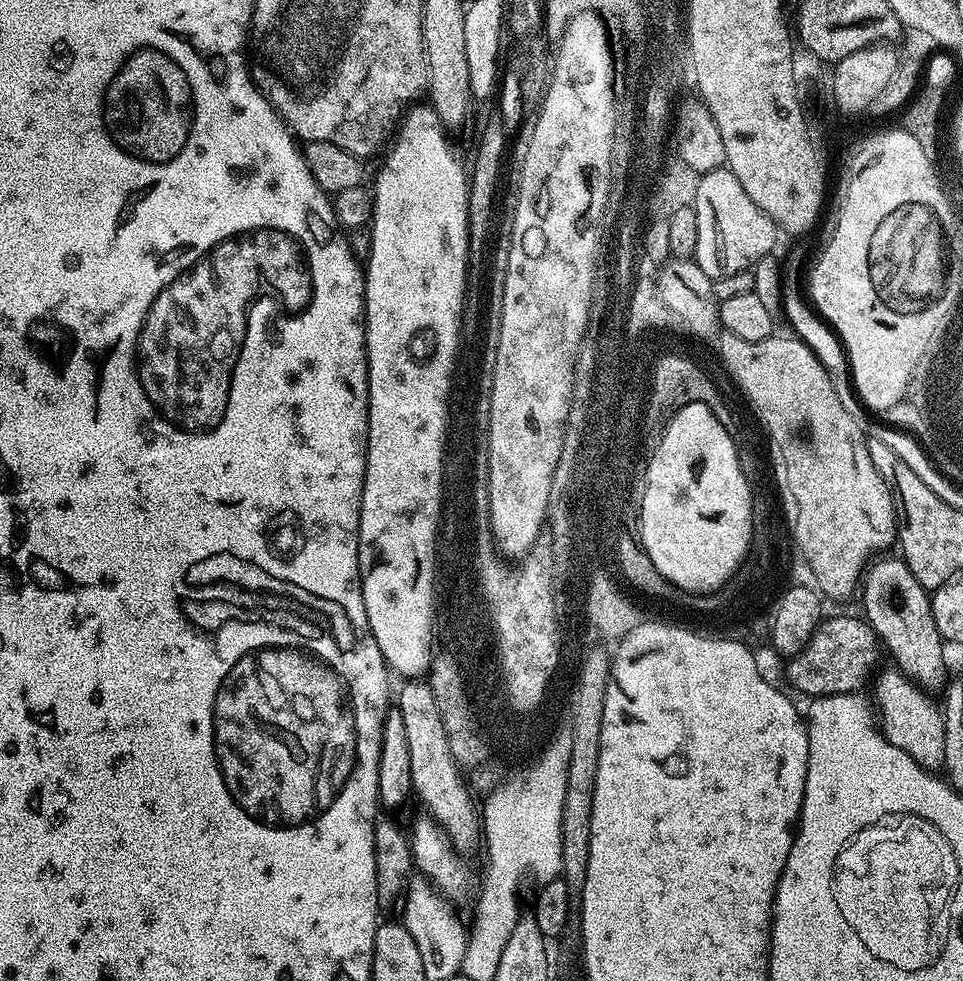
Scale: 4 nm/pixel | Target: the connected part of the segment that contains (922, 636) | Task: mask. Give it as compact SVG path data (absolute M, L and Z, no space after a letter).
M884 554L873 559L867 565L862 576L862 592L864 588L863 619L876 632L876 639L881 645L888 647L893 656L895 667L905 675L912 677L922 688L943 689L944 682L944 648L946 641L938 634L938 626L934 626L932 598L929 589L924 588L910 574L903 559L892 554Z

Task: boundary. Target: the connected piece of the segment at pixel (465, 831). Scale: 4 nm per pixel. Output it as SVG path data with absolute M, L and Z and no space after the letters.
M408 678L400 688L398 707L402 714L402 723L406 726L406 742L410 745L410 778L416 796L430 808L435 817L462 850L479 841L482 836L482 816L478 804L472 801L468 788L464 785L462 769L450 754L450 744L446 742L446 728L442 726L442 714L438 714L438 702L434 690L427 679Z

